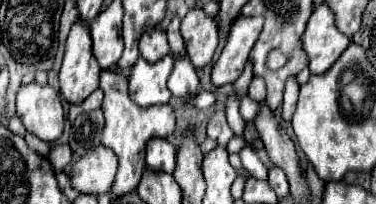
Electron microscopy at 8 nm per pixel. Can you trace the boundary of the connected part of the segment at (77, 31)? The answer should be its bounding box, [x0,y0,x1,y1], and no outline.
[59,21,101,105]

